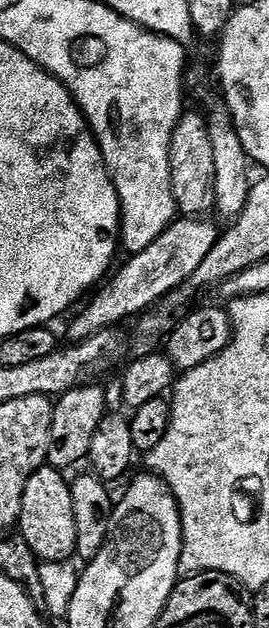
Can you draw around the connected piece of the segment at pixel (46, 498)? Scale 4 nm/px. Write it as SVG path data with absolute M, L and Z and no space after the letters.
M45 464L34 475L30 475L30 483L26 483L26 491L22 495L22 511L18 522L18 531L30 543L30 551L45 561L68 561L76 551L76 516L74 515L74 499L72 487L61 470Z

